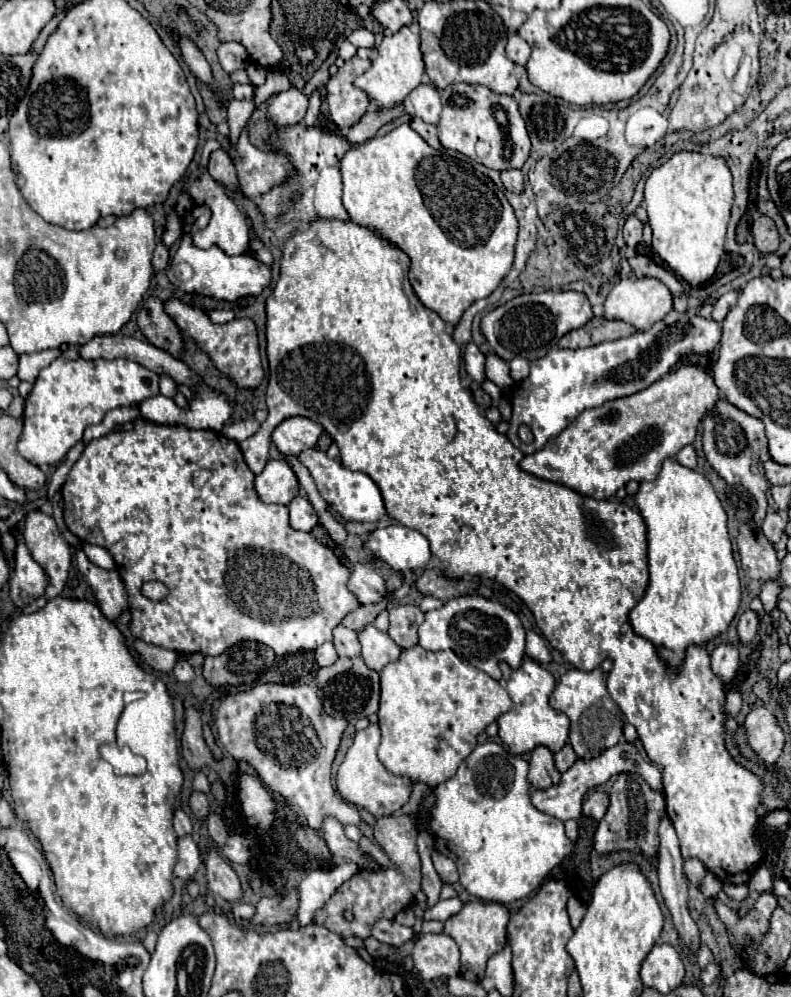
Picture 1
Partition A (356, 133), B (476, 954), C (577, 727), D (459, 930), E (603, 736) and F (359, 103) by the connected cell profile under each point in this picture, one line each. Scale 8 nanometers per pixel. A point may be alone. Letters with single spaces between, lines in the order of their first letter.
A
B D
C E
F

